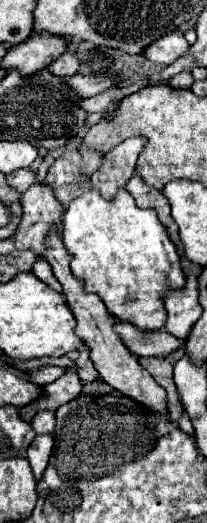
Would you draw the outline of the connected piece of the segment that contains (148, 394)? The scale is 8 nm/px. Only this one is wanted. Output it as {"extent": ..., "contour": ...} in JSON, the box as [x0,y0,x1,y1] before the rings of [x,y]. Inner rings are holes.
{"extent":[42,232,168,414],"contour":[[[52,232],[48,236],[48,250],[42,254],[44,260],[50,262],[52,270],[54,270],[54,276],[58,278],[58,282],[62,284],[64,288],[64,294],[66,294],[66,300],[68,300],[68,306],[72,310],[72,314],[76,316],[76,332],[78,336],[84,340],[84,344],[90,348],[90,360],[94,364],[94,368],[98,370],[100,378],[110,384],[114,390],[118,390],[122,396],[128,396],[132,398],[134,402],[146,406],[148,410],[156,412],[156,414],[168,414],[166,410],[166,390],[156,384],[156,380],[140,366],[140,362],[128,352],[128,348],[118,340],[118,334],[114,332],[114,318],[110,318],[110,314],[106,312],[102,300],[94,294],[86,294],[84,288],[82,288],[82,282],[76,280],[70,272],[70,254],[66,252],[60,236],[56,232]]]}

